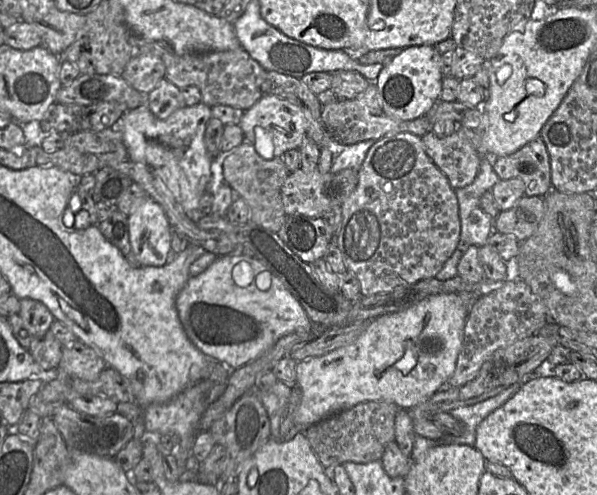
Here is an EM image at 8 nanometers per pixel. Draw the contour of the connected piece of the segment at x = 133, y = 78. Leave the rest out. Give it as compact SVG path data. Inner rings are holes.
M143 54L132 58L121 77L135 90L145 96L164 78L165 64L154 54Z

